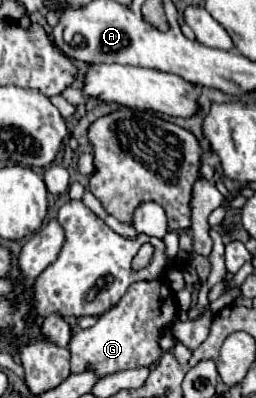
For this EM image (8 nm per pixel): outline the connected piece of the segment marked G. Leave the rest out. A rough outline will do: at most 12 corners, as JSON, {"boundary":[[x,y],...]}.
{"boundary":[[134,282],[72,334],[72,372],[154,366],[178,308],[164,282]]}

